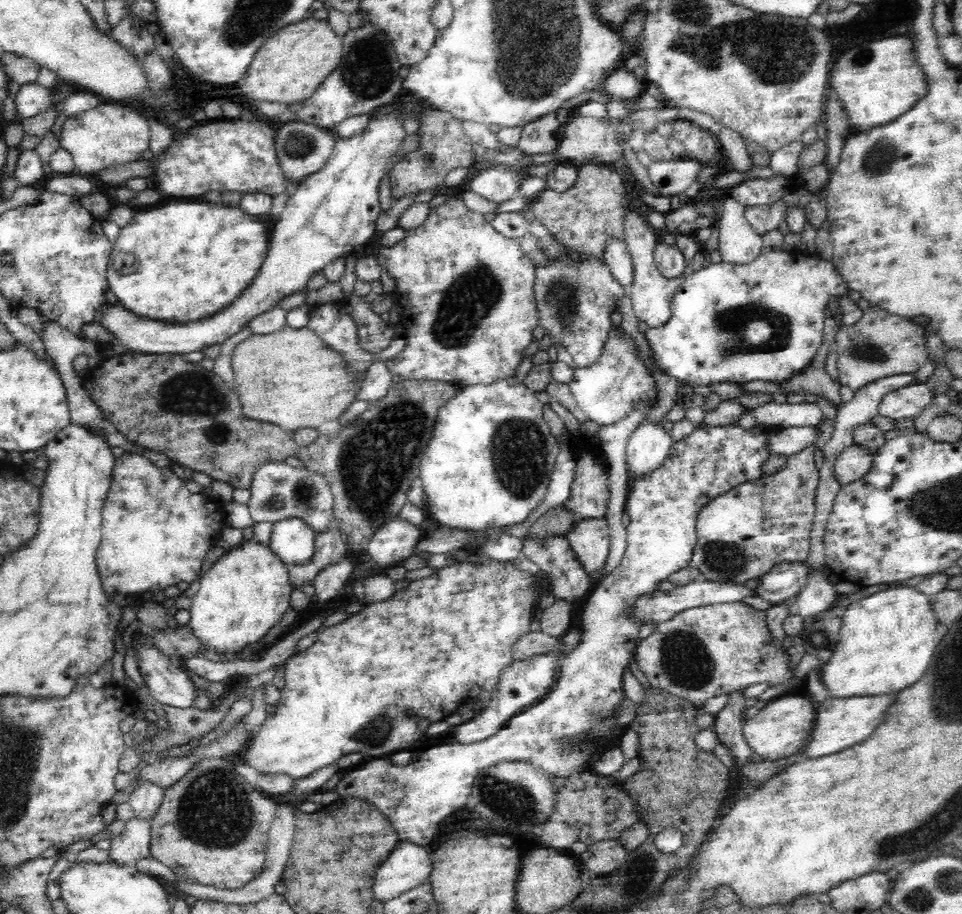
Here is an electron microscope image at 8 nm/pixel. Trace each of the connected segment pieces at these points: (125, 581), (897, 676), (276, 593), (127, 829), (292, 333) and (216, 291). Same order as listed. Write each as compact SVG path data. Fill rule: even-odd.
M124 453L115 460L110 490L101 510L102 541L95 558L104 594L136 594L136 592L163 591L166 586L198 579L204 558L216 546L227 524L224 502L205 494L190 493L187 480L180 479L169 467L160 468L142 454Z
M888 586L888 590L880 590L862 598L845 608L841 617L842 626L836 648L827 663L822 663L820 679L828 688L828 696L833 699L847 699L852 696L891 695L912 686L920 676L928 670L932 654L938 644L934 609L928 595L914 587Z
M256 538L242 542L225 553L200 579L200 588L189 608L190 630L200 642L218 652L232 654L246 644L260 641L290 606L290 575L284 561Z
M133 817L128 822L124 821L124 828L110 840L108 860L112 865L135 864L149 856L151 820Z
M284 326L274 334L253 334L233 350L231 356L236 380L236 392L244 404L244 415L250 420L275 424L285 431L302 428L325 429L324 423L337 420L357 400L361 385L352 379L342 353L332 349L310 328L294 329Z
M169 200L168 204L164 204L164 206L152 206L152 210L134 213L132 220L121 228L118 238L114 242L106 274L108 287L116 295L119 304L138 317L170 324L187 324L189 321L205 320L206 317L215 316L221 309L232 304L232 301L242 295L244 288L249 288L252 285L252 280L261 270L268 253L271 239L268 223L264 222L262 216L252 216L244 212L237 202L230 202L228 206L214 206L208 202L188 202L188 200L170 202Z

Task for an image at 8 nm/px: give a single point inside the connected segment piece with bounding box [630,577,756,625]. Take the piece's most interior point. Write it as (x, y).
(659, 606)

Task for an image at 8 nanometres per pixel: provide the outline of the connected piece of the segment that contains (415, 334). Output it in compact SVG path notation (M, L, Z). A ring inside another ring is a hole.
M448 198L444 204L434 207L428 213L428 218L419 227L407 230L406 236L400 242L388 248L380 248L377 260L380 267L384 267L384 270L388 271L388 275L394 276L396 279L396 288L392 293L393 302L403 308L402 320L399 324L404 329L402 337L406 341L406 345L403 351L392 360L385 362L386 368L392 374L398 374L401 380L442 380L458 388L474 384L493 384L493 381L514 377L516 368L524 359L526 348L533 341L532 333L539 326L533 291L536 283L536 270L530 258L522 251L519 239L508 238L498 233L490 222L484 219L484 214L470 211L461 198Z

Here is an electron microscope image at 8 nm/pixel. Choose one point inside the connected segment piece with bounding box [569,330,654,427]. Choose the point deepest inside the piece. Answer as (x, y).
(607, 390)

